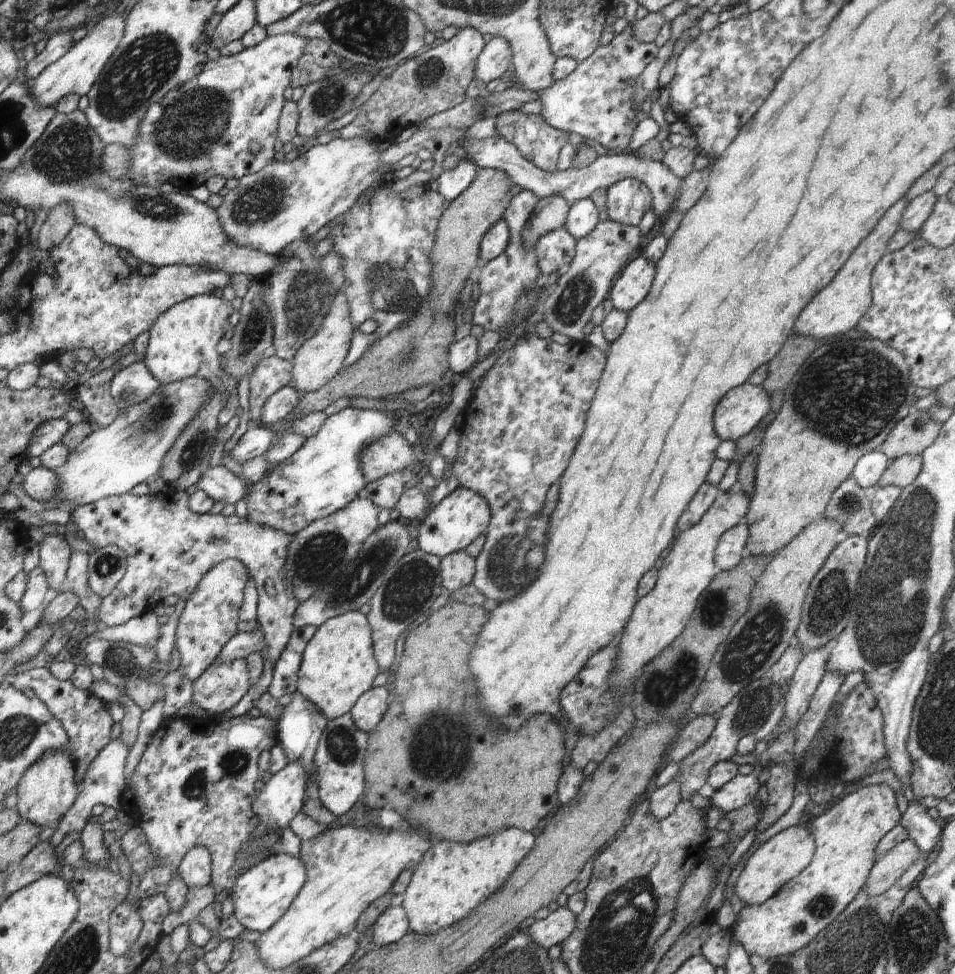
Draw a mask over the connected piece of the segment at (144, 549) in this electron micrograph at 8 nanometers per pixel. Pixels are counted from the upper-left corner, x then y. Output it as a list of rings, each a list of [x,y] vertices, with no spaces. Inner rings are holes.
[[[169,489],[157,496],[132,495],[124,493],[97,500],[84,506],[79,506],[72,513],[78,529],[84,534],[84,540],[92,548],[100,549],[108,545],[114,545],[123,550],[127,556],[127,567],[124,578],[117,584],[117,588],[102,599],[98,607],[96,618],[106,626],[120,626],[142,613],[150,612],[166,596],[176,595],[185,600],[194,594],[204,574],[218,566],[226,559],[236,559],[246,567],[249,578],[255,582],[257,590],[257,622],[264,632],[264,640],[268,646],[268,660],[274,664],[278,660],[278,654],[286,648],[290,634],[293,631],[293,616],[299,602],[292,594],[290,582],[284,578],[286,562],[286,549],[294,535],[284,534],[280,530],[274,530],[268,526],[260,526],[252,522],[248,517],[239,517],[236,514],[224,516],[220,514],[198,514],[189,509],[189,495],[186,491]]]

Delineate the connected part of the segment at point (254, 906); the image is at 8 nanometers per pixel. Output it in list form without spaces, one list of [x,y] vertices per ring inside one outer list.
[[[282,852],[270,856],[243,872],[234,882],[234,888],[229,894],[234,904],[233,914],[247,930],[266,932],[284,916],[304,884],[306,884],[306,868],[299,857]]]

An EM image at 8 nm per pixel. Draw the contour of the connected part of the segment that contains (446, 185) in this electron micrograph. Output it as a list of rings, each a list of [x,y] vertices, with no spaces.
[[[462,156],[455,168],[443,170],[437,178],[438,192],[452,202],[458,198],[476,178],[479,167],[470,159]]]

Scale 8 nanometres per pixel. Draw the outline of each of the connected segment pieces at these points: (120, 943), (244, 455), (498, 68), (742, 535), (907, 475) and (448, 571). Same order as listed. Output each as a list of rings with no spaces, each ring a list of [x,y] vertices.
[[[123,902],[109,918],[109,949],[114,955],[122,956],[136,942],[141,930],[142,919],[136,906]]]
[[[250,427],[231,451],[232,458],[241,465],[247,460],[262,456],[273,445],[274,436],[276,434],[270,432],[270,428]]]
[[[493,37],[476,59],[474,79],[488,84],[494,78],[500,78],[510,68],[512,55],[511,46],[505,38]]]
[[[744,521],[722,534],[714,555],[720,571],[732,570],[743,559],[748,537],[749,530]]]
[[[904,455],[897,458],[892,462],[892,465],[888,467],[884,474],[880,477],[877,487],[880,486],[898,486],[900,488],[906,488],[909,484],[912,484],[922,466],[922,455]]]
[[[465,550],[454,552],[441,558],[439,573],[446,592],[455,591],[473,582],[475,559],[468,556]]]

